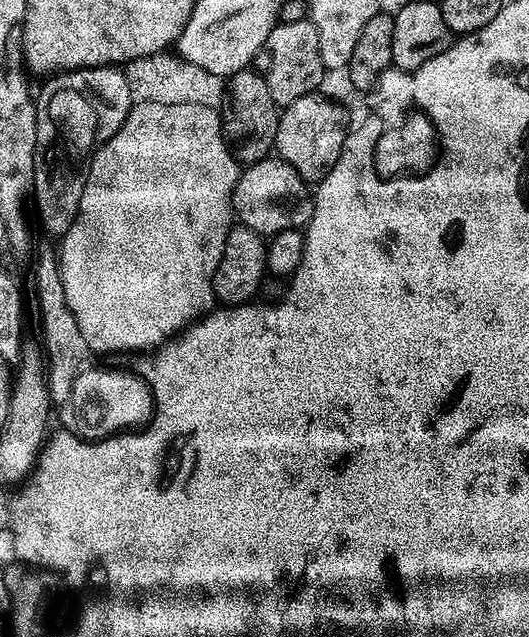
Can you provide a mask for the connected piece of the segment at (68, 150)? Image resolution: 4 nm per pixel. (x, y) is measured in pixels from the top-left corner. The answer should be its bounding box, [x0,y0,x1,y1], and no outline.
[31,65,135,236]

